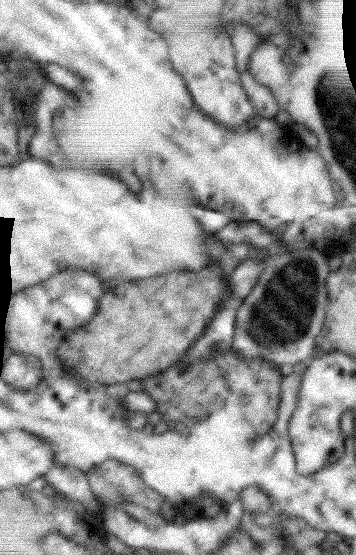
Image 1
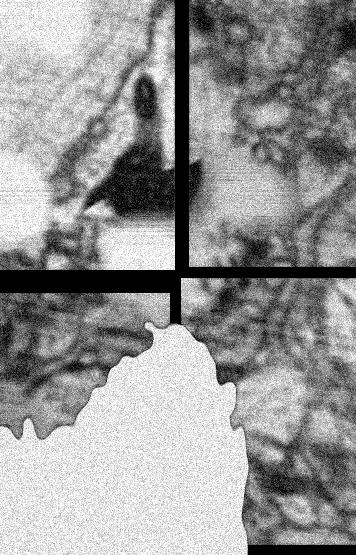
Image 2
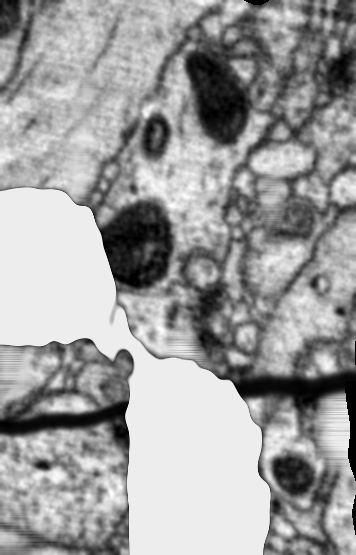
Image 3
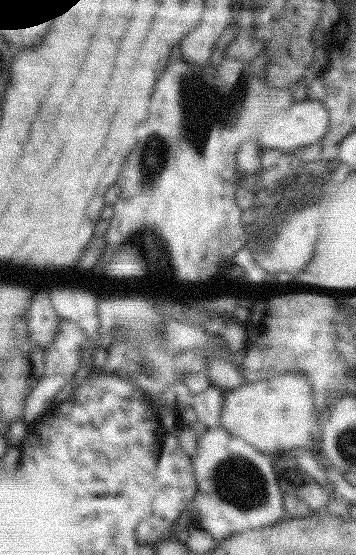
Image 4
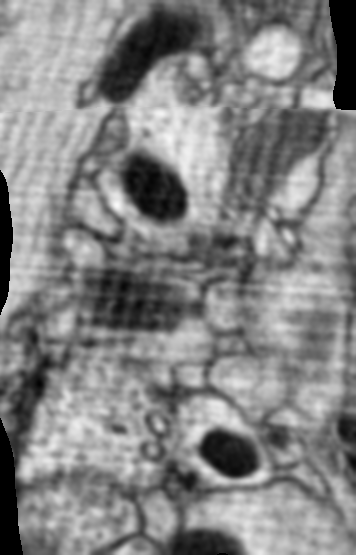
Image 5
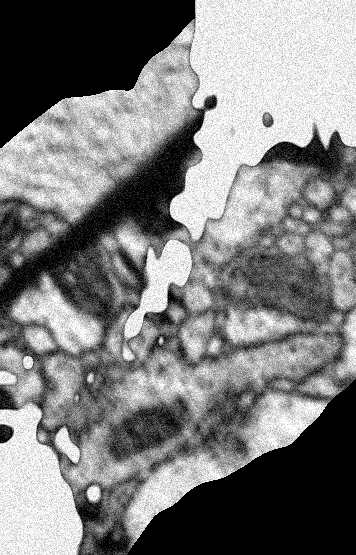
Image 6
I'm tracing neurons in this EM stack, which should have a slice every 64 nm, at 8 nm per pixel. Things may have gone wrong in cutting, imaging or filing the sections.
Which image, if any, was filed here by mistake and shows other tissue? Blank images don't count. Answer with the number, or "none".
1

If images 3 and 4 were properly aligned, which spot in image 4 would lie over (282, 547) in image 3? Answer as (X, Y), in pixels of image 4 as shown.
(350, 512)

